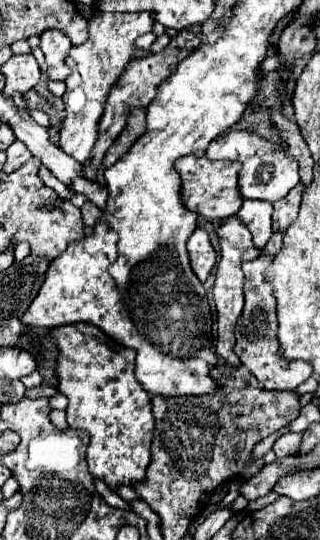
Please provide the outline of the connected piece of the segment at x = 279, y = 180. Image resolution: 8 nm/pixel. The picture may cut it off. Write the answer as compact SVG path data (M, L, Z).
M228 131L220 137L216 137L208 151L208 159L226 159L226 161L242 161L240 169L240 193L244 199L264 199L264 201L278 201L288 195L292 187L300 183L298 177L298 161L290 157L284 149L284 145L268 141L266 137L256 135L254 131Z

